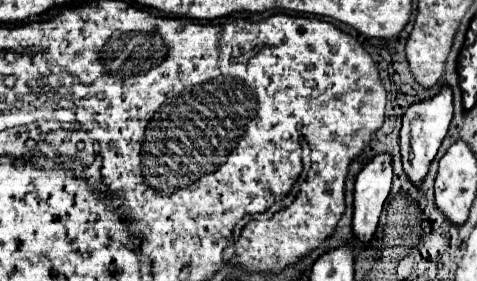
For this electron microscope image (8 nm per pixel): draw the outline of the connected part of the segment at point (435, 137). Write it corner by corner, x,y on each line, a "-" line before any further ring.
442,86
438,96
426,102
416,102
406,110
402,120
402,130
400,130
400,152
402,152
404,172
414,186
422,186
428,168
448,132
450,120
452,120
452,92
448,86

